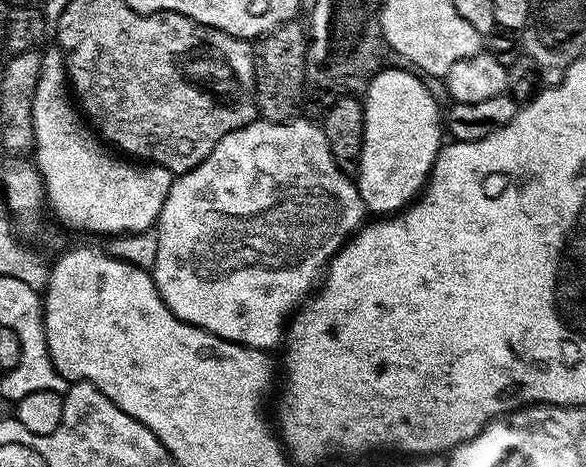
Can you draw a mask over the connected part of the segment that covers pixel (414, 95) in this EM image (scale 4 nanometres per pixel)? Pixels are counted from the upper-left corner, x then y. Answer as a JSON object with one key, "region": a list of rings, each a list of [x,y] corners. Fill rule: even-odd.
{"region":[[[383,68],[379,70],[377,76],[370,81],[370,85],[367,86],[364,91],[364,105],[366,108],[364,112],[364,148],[362,149],[360,164],[358,165],[356,185],[367,211],[374,216],[389,216],[399,213],[405,210],[406,207],[421,194],[423,186],[426,185],[429,179],[430,169],[434,167],[434,161],[436,160],[438,151],[441,150],[444,145],[444,118],[440,113],[440,106],[438,110],[438,102],[434,99],[433,92],[421,82],[423,79],[419,77],[413,69],[405,69],[406,70],[389,70],[389,68]]]}

